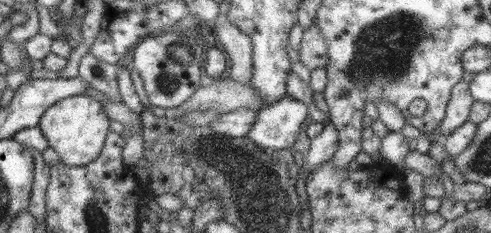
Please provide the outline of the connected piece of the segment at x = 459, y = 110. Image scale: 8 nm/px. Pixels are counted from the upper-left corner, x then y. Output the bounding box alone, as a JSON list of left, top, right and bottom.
[437,81,473,139]

